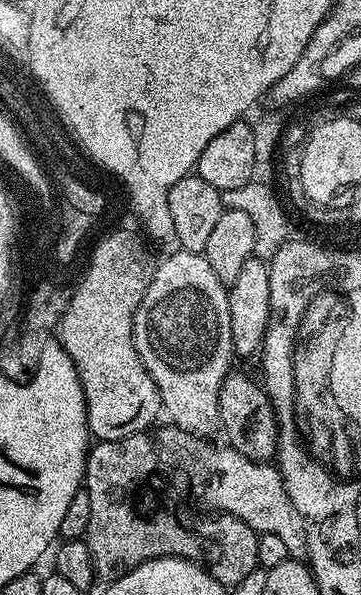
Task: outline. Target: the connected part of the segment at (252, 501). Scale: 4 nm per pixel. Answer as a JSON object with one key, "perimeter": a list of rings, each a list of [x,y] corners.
{"perimeter":[[[230,446],[223,447],[205,447],[202,452],[204,472],[208,475],[208,500],[213,504],[213,509],[242,518],[242,522],[246,522],[246,526],[258,534],[265,532],[282,538],[291,559],[307,561],[308,530],[298,510],[292,508],[279,467],[272,462],[257,462],[246,458]]]}

